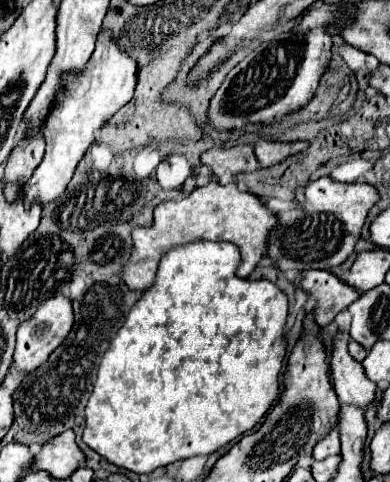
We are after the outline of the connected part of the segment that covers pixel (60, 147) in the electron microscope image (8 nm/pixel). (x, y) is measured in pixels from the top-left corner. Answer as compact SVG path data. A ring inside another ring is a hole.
M102 29L96 37L96 49L84 71L80 71L80 75L62 75L62 91L42 127L46 137L44 159L40 167L36 167L36 175L32 175L32 179L28 179L28 185L24 185L26 207L30 207L34 199L38 199L40 203L54 201L66 191L76 165L84 157L86 149L94 143L96 133L102 129L104 121L108 121L120 107L124 107L132 99L136 87L136 71L136 61L120 51L108 29Z

